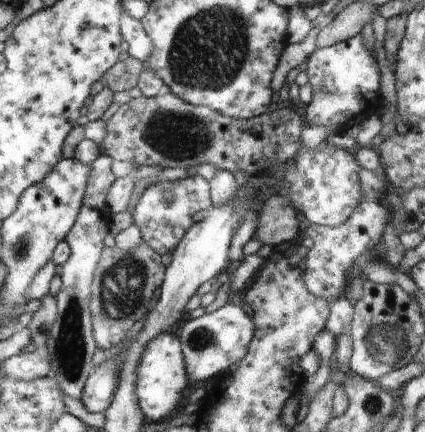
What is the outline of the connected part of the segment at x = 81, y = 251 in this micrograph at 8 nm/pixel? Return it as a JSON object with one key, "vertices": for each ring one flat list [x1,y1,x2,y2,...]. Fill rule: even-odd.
{"vertices":[[106,154,98,156,91,164,91,176,84,196,84,201,75,224,65,237,69,245,69,258,61,267,55,322,49,331,45,349,51,358,51,370,60,384,64,396,81,400,88,376,95,370,92,362,97,348,93,338,89,301,93,273,98,265,101,251,105,247,104,238,109,232,111,212,106,203,110,186,115,182,111,173,112,158]]}

